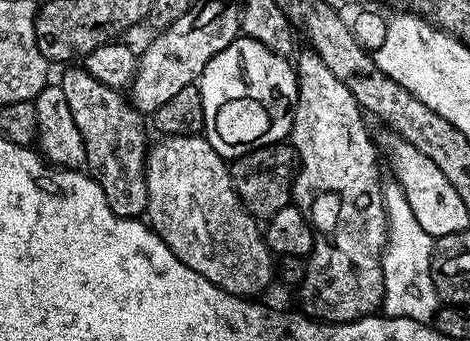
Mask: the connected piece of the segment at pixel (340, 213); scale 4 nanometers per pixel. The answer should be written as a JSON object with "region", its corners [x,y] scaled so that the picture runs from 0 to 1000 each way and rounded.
{"region":[[[666,147],[636,150],[630,164],[630,220],[634,229],[634,302],[626,308],[626,355],[617,372],[615,419],[623,422],[634,460],[634,490],[626,510],[626,560],[621,587],[660,636],[660,657],[668,669],[668,727],[660,736],[651,765],[651,812],[643,833],[630,845],[634,880],[643,889],[640,912],[662,938],[687,950],[747,950],[753,938],[768,938],[772,927],[802,918],[813,900],[813,865],[817,862],[817,815],[813,812],[813,736],[821,730],[821,607],[813,598],[815,531],[804,528],[804,446],[779,390],[779,364],[770,355],[772,320],[764,317],[749,264],[689,194],[689,182]]]}

